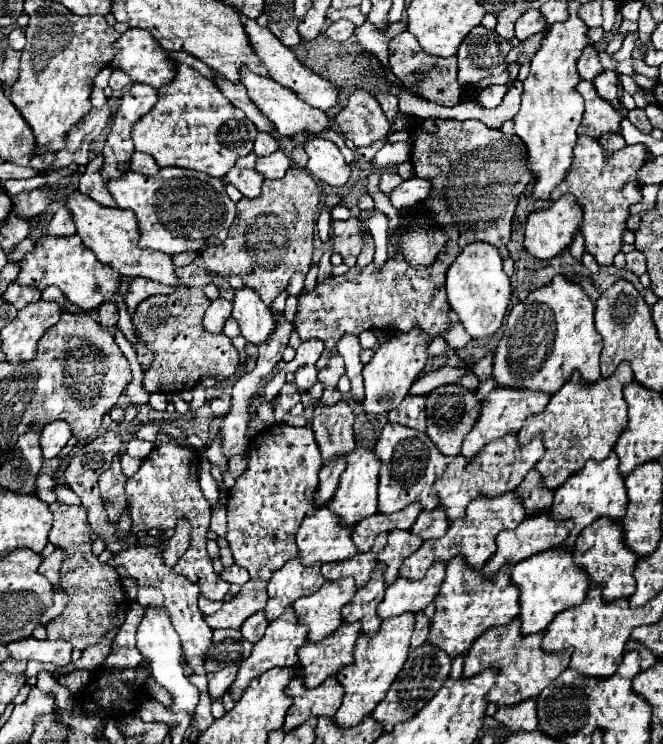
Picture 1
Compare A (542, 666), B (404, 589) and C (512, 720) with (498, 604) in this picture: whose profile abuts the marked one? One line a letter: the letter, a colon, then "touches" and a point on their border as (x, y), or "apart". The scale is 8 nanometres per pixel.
A: touches (487, 628)
B: touches (441, 584)
C: apart

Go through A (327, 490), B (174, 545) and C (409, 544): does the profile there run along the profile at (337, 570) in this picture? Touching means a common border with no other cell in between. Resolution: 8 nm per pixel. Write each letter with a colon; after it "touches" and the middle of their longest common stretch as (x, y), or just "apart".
A: apart
B: apart
C: touches (383, 548)

